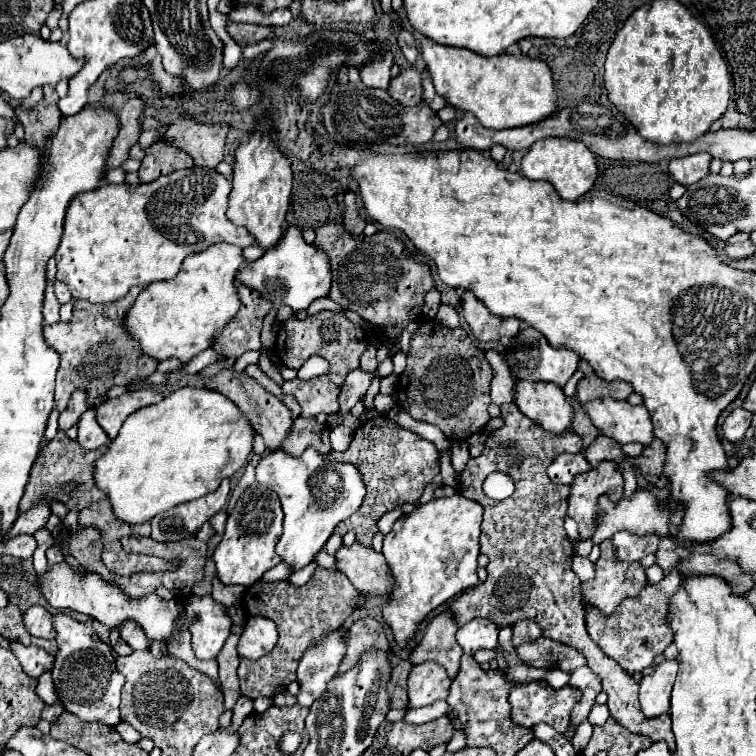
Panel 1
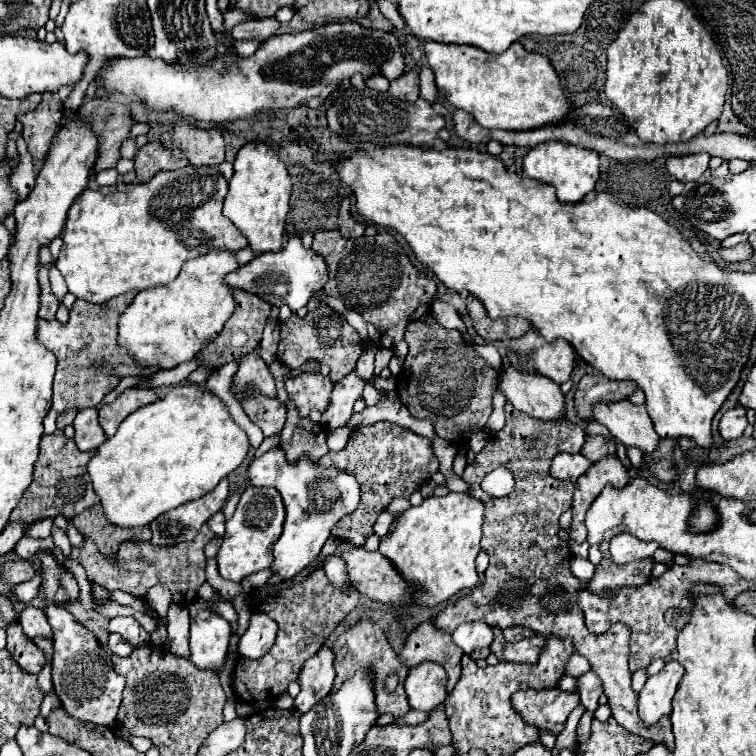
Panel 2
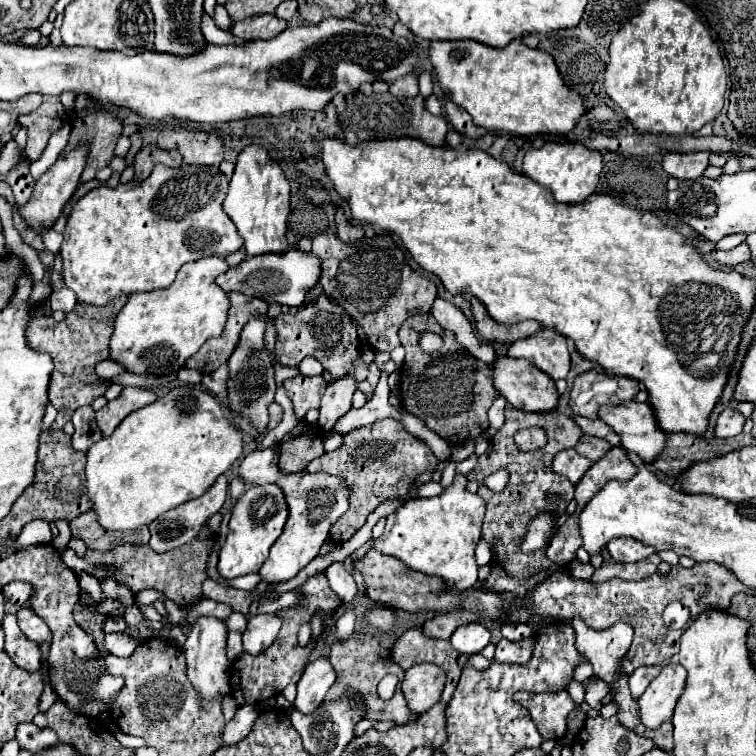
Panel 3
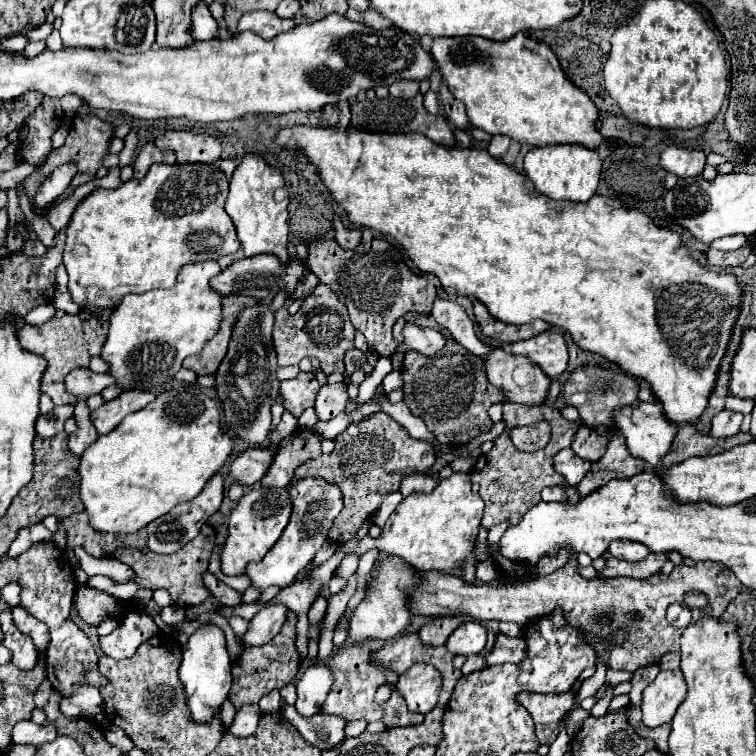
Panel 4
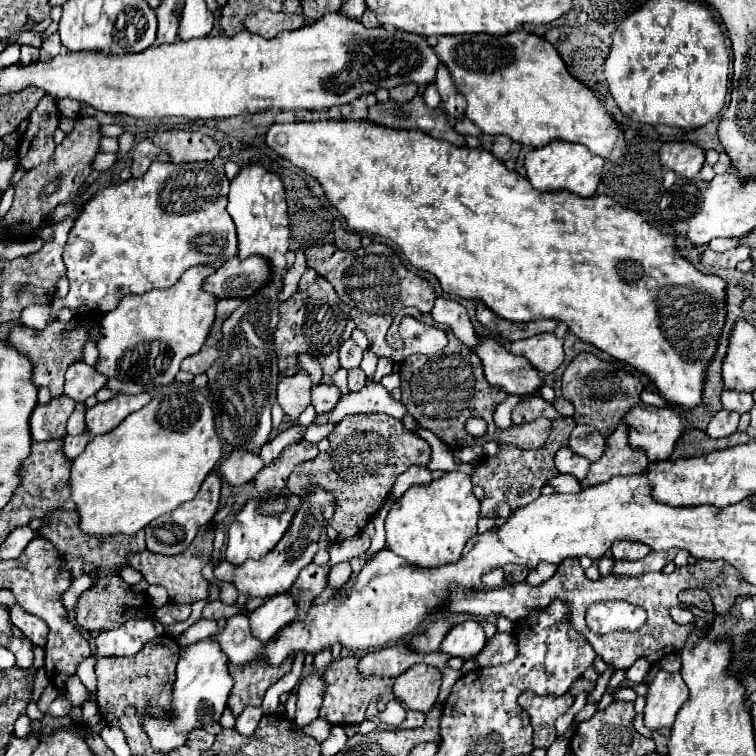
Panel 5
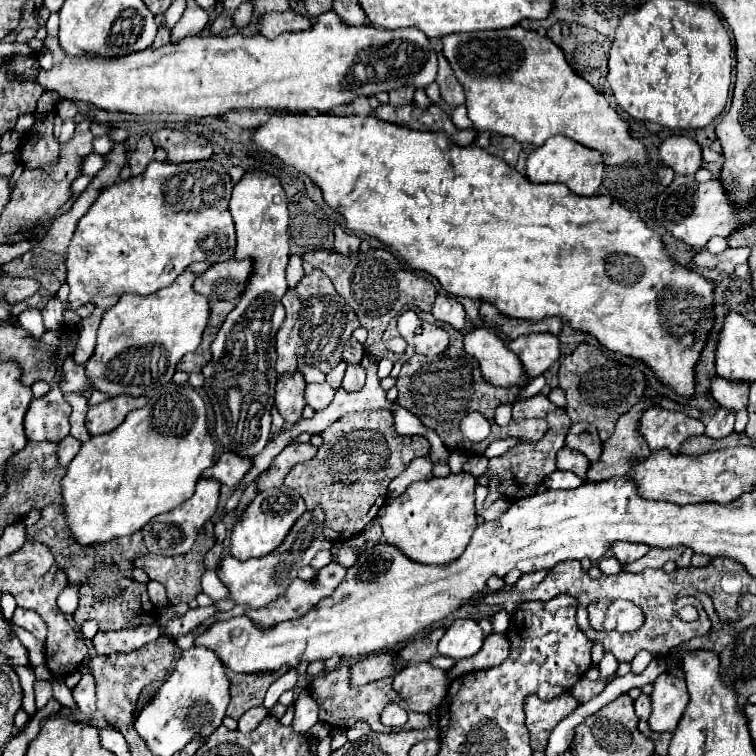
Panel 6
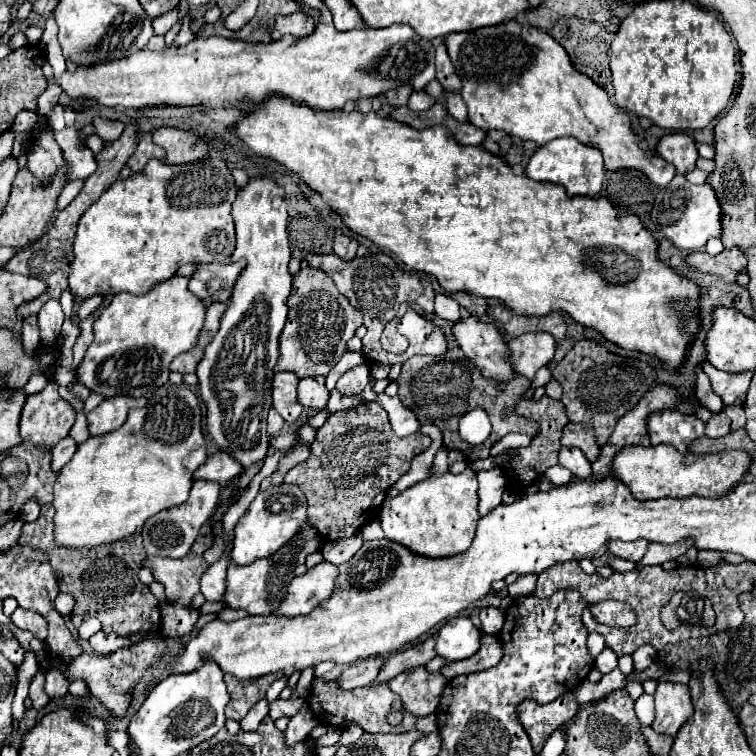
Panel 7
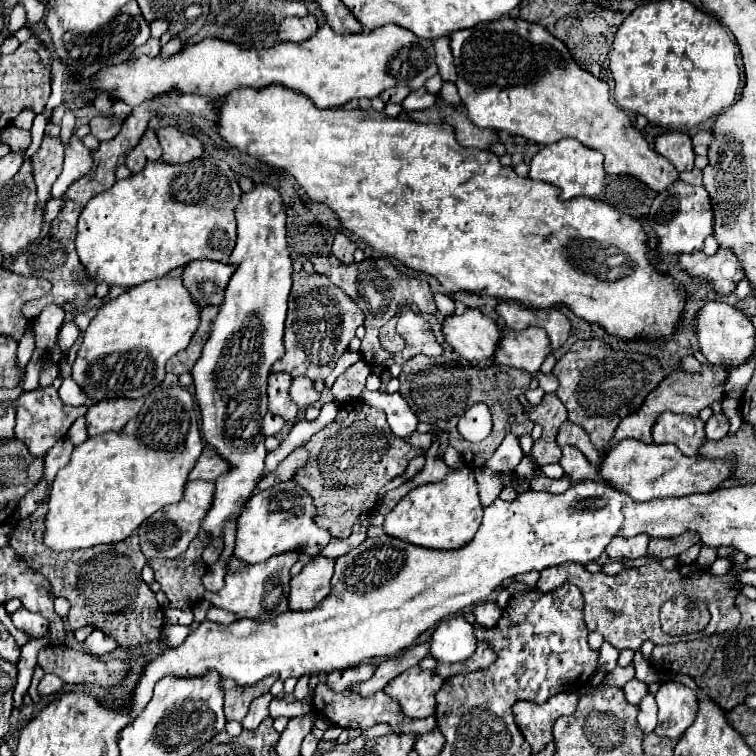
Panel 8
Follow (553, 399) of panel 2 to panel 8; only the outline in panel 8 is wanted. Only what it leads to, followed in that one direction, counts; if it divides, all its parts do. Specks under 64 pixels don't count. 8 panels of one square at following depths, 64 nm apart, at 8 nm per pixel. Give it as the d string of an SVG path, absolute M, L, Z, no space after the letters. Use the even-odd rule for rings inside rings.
M464 308L462 314L444 316L442 334L444 334L446 344L450 344L454 348L454 352L458 352L462 358L466 358L472 366L486 368L488 364L494 364L492 354L496 350L496 344L498 344L502 332L494 324L494 320L490 316L486 316L486 314L482 314L478 308Z

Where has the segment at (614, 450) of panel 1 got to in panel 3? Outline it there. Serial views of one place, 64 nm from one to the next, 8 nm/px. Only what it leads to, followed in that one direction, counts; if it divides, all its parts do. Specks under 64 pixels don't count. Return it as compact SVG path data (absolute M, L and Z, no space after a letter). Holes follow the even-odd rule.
M582 434L582 438L580 438L578 444L574 446L574 450L576 450L580 456L584 456L584 458L588 458L588 460L592 460L592 462L600 460L610 448L612 448L612 446L610 446L604 438L596 438L596 436L590 436L590 434Z

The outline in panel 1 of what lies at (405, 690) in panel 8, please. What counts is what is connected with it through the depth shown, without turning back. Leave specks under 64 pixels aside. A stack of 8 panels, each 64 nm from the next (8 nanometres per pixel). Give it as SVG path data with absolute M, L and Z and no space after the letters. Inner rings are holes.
M436 662L416 664L408 676L408 700L410 708L430 706L436 700L444 700L448 696L450 678L446 670Z

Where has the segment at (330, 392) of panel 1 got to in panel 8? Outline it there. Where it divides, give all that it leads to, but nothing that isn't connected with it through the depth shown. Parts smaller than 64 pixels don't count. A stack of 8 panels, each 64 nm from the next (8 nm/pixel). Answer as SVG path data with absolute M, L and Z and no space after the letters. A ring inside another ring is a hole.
M270 372L268 376L268 410L282 416L286 422L294 422L298 416L298 406L292 404L288 396L292 376L286 372Z

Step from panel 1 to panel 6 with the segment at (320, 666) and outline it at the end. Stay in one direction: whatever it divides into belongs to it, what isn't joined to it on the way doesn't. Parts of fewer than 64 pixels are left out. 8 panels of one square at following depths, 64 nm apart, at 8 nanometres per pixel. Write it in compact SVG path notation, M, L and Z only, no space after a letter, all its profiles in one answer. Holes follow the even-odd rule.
M302 690L300 696L294 702L294 720L292 720L292 730L298 734L306 734L314 724L318 722L318 708L316 702L312 700L308 690Z

